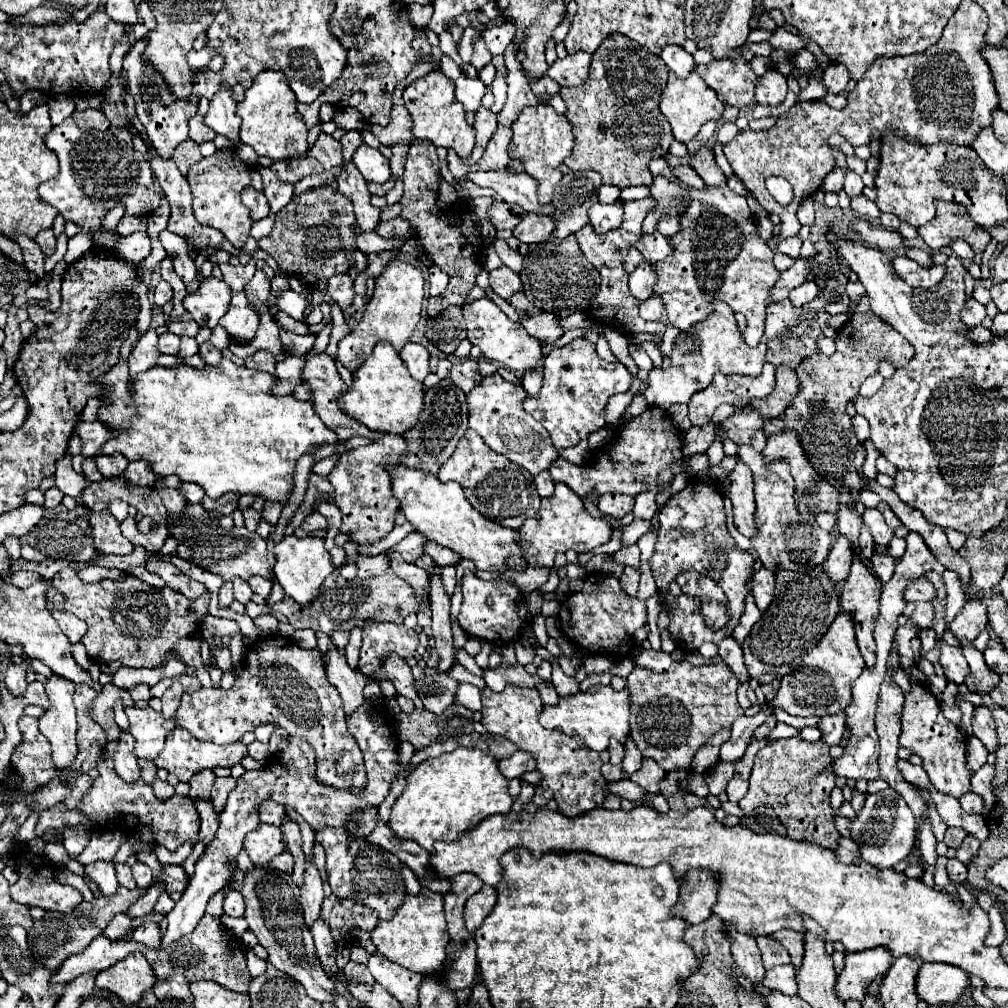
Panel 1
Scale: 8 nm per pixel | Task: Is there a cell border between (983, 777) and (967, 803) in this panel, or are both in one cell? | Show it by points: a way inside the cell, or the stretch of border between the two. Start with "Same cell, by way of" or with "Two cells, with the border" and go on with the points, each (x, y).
Two cells, with the border (971, 791), (976, 792), (976, 794), (979, 794), (980, 796), (982, 796), (982, 798), (984, 798), (985, 808), (982, 814)

